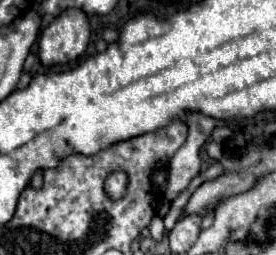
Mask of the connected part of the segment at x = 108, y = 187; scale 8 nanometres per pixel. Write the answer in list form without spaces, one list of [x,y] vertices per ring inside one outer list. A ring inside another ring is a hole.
[[[112,172],[112,176],[106,178],[104,182],[104,190],[108,196],[112,196],[112,200],[120,200],[120,196],[124,196],[128,186],[128,176],[126,172]]]

